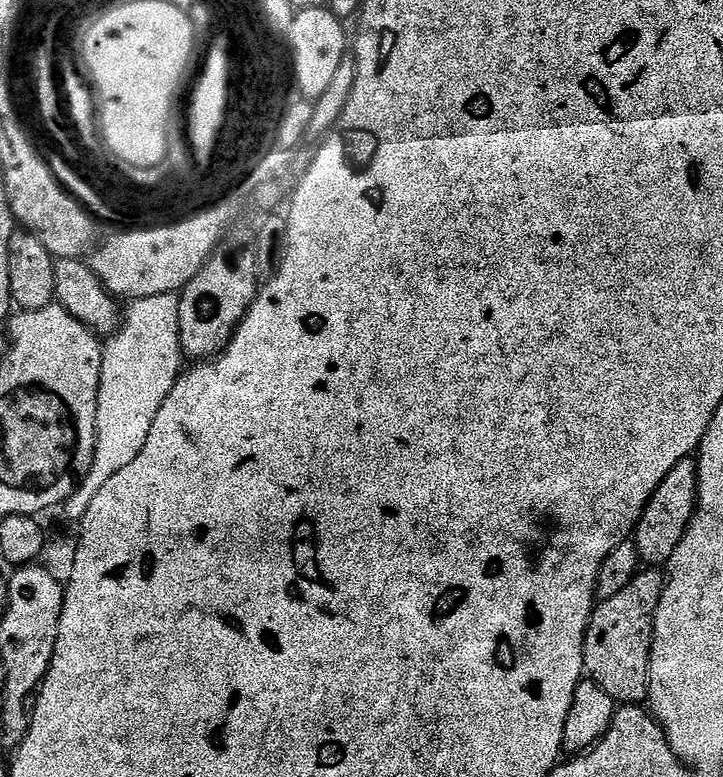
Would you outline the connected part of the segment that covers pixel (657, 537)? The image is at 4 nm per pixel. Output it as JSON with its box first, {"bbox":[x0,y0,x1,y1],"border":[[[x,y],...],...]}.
{"bbox":[634,458,698,566],"border":[[[689,458],[678,462],[666,478],[662,478],[662,486],[654,490],[642,518],[636,523],[634,541],[640,552],[640,559],[648,566],[667,565],[668,559],[678,550],[678,542],[682,542],[682,534],[690,526],[696,513],[696,495],[698,494],[697,461]]]}

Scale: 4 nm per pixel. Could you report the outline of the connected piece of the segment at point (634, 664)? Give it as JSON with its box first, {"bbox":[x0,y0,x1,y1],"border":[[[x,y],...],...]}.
{"bbox":[584,570,666,704],"border":[[[640,570],[624,590],[614,598],[601,601],[593,609],[592,620],[584,640],[584,667],[587,675],[620,704],[643,703],[648,697],[649,656],[652,653],[653,628],[656,611],[664,593],[666,576],[660,570]]]}

